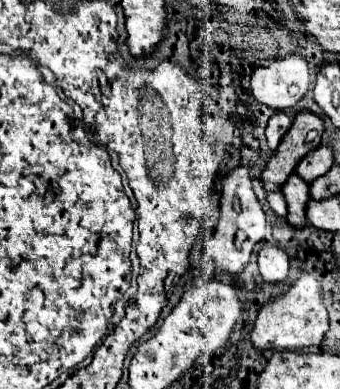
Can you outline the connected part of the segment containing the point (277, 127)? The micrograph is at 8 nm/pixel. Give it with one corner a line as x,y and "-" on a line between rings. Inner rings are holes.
273,113
273,117
269,119
267,123
267,129
265,129
265,137
267,137
267,145
271,151
277,149
279,141
283,139
283,135
287,133
287,129
291,127
291,117
285,115
285,113

